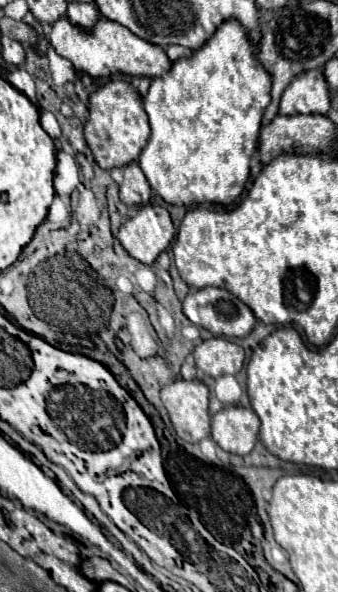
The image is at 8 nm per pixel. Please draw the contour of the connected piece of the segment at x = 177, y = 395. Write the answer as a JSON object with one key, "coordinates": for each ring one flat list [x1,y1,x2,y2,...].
{"coordinates":[[177,379,171,385,165,385,161,389,161,401,169,413,169,419,175,427,175,433,189,441,189,443,197,443,205,437,211,435,211,417,207,411,207,403,209,403,209,387,203,381,185,381,185,379]]}

